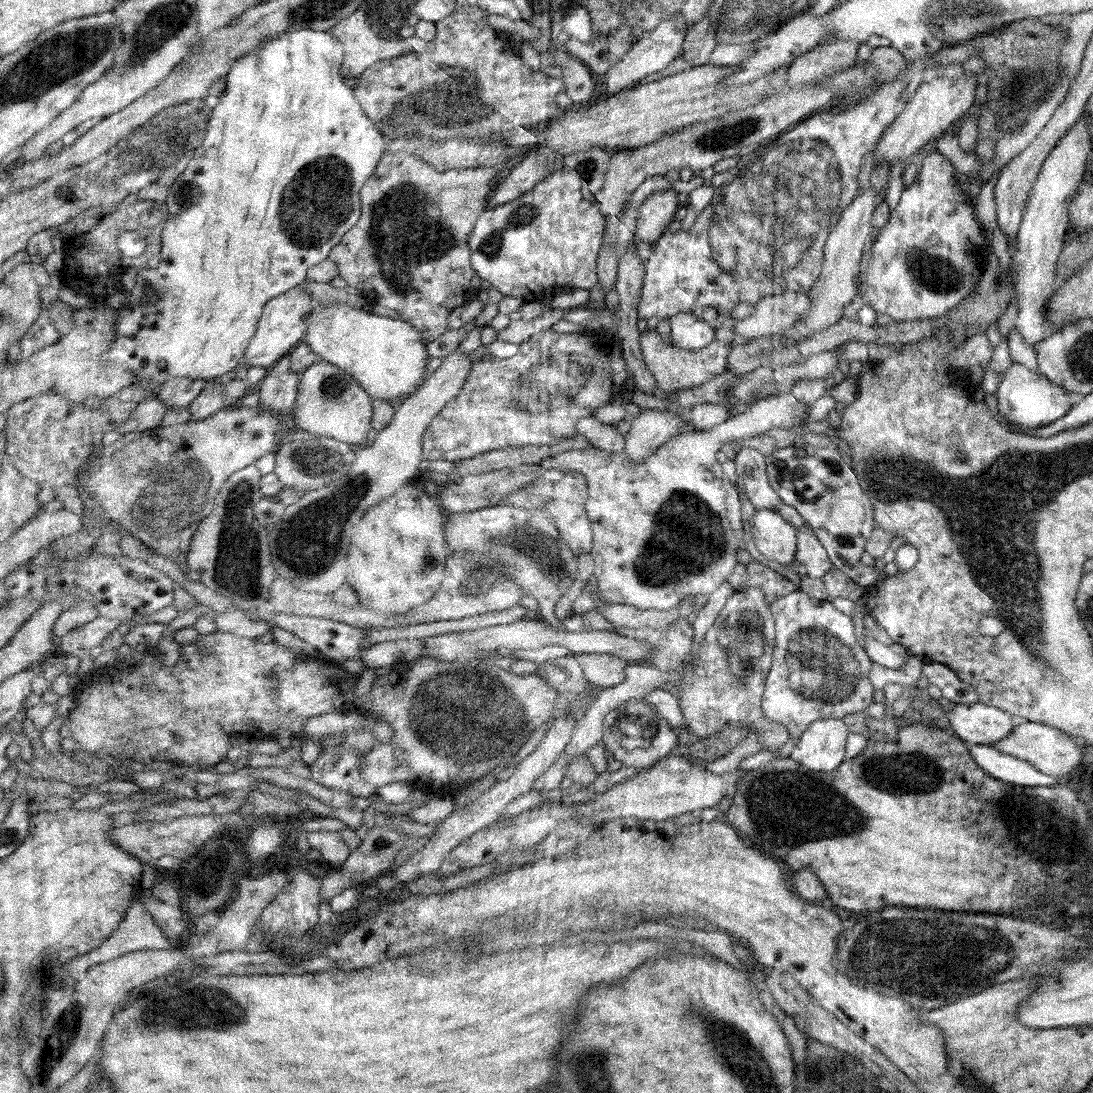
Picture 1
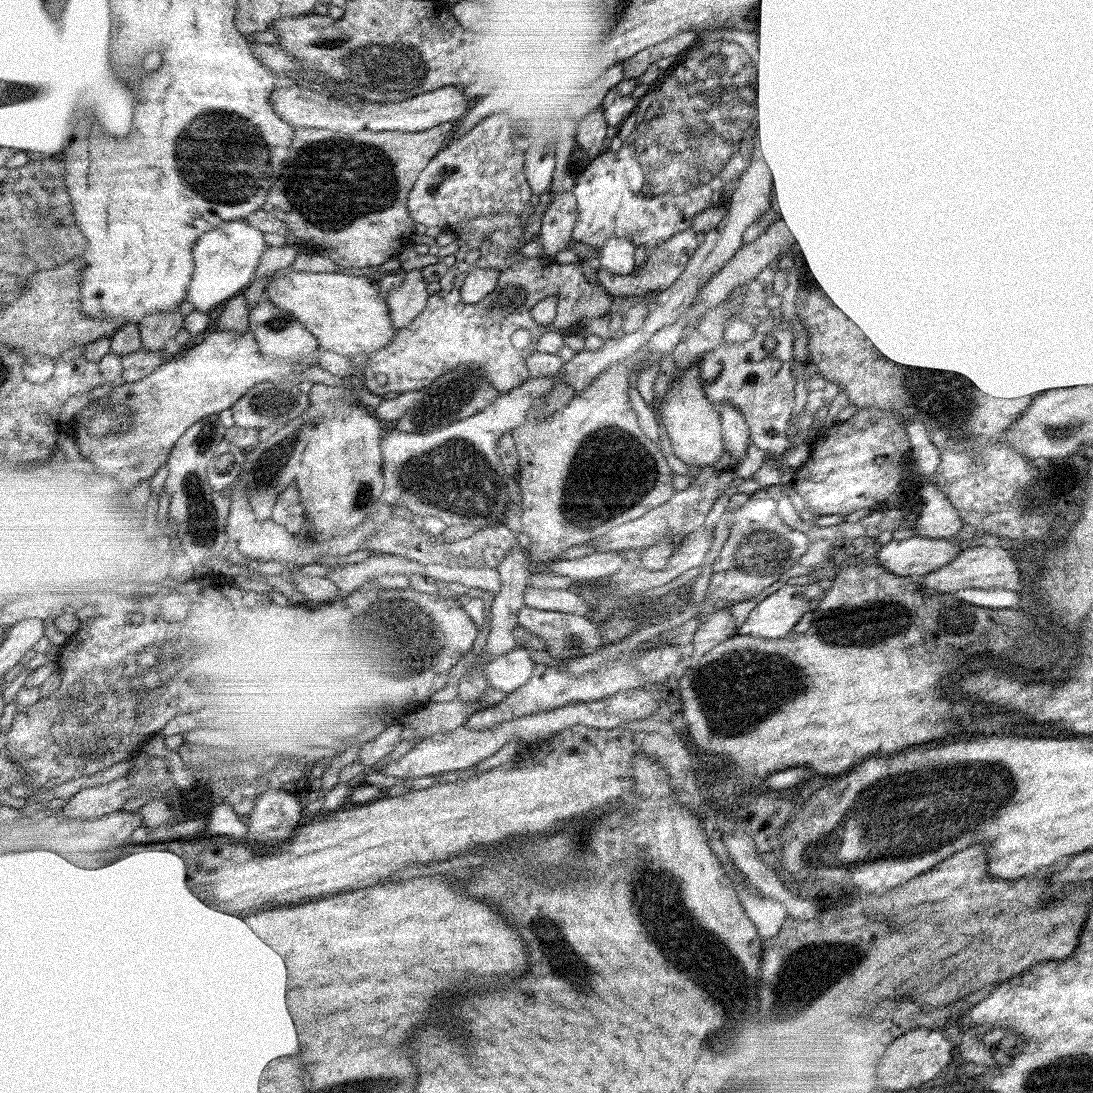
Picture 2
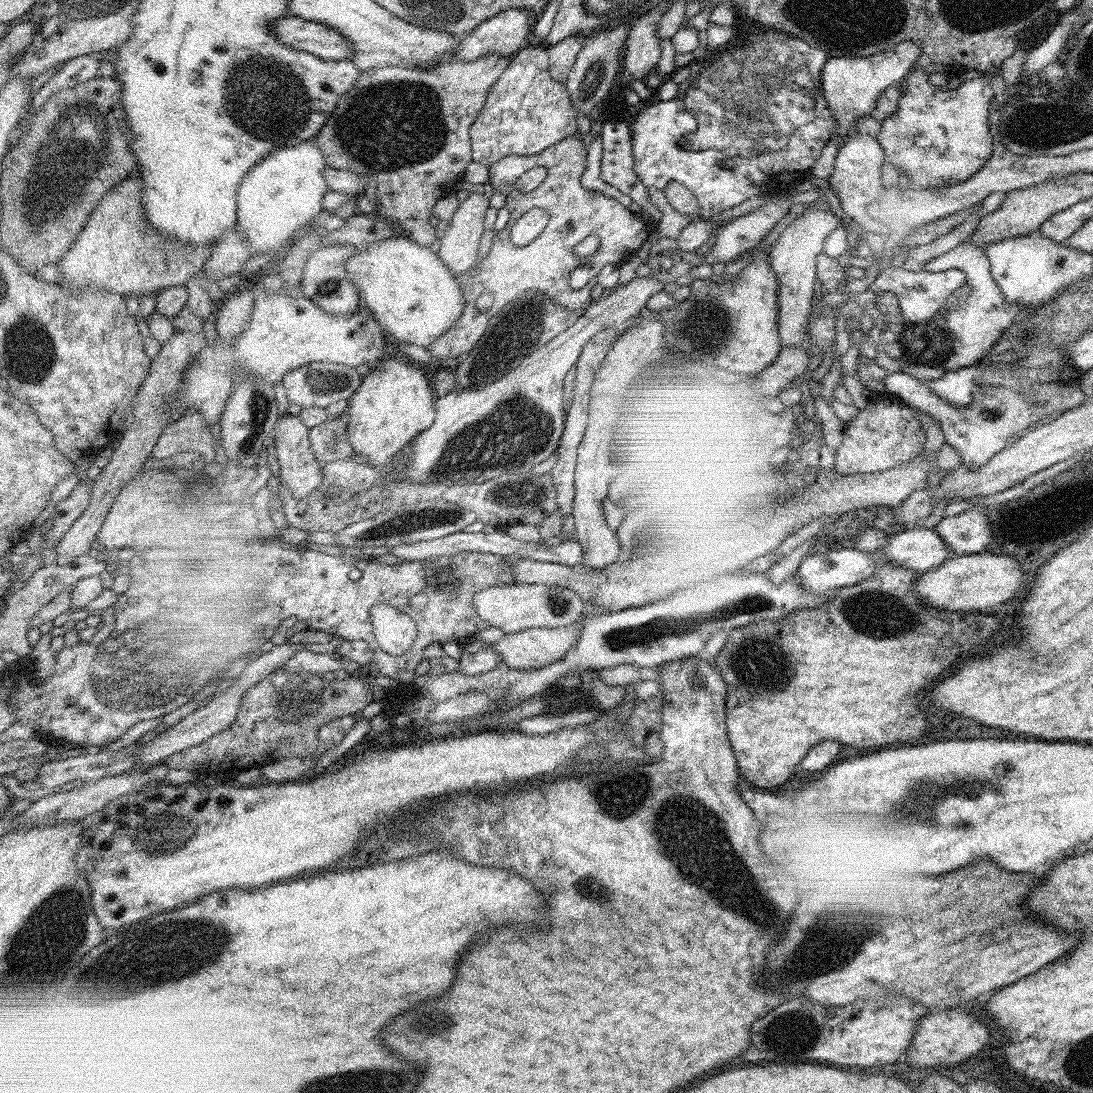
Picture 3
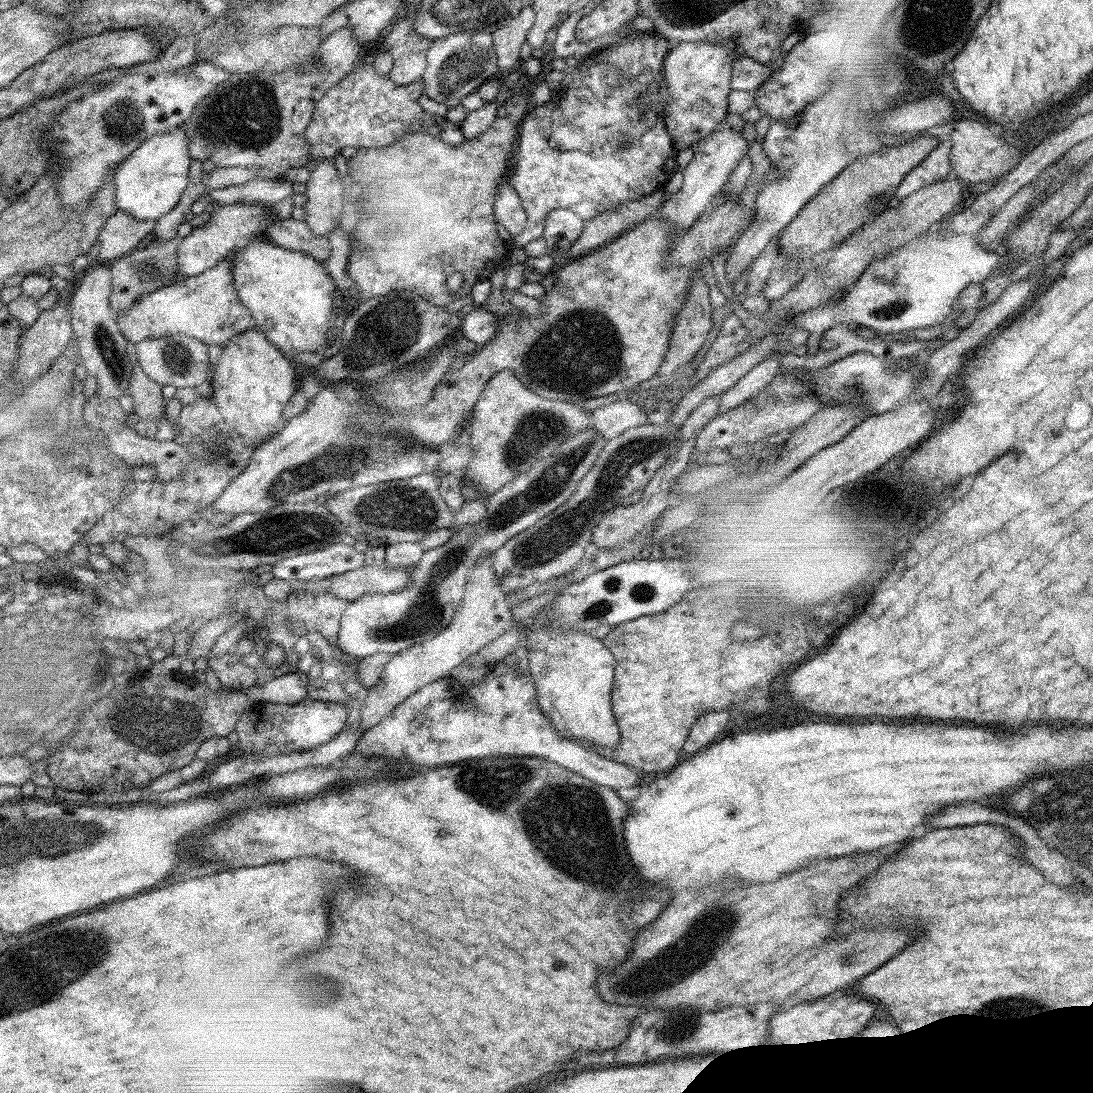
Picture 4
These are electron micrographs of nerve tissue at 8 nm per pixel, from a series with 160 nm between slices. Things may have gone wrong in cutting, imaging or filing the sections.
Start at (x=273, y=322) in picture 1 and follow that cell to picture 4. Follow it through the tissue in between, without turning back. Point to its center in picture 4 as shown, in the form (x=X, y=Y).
(x=153, y=182)

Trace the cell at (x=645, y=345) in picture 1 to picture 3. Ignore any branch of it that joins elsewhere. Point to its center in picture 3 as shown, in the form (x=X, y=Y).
(x=548, y=261)

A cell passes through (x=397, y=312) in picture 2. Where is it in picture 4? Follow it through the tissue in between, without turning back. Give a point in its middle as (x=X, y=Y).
(x=325, y=193)

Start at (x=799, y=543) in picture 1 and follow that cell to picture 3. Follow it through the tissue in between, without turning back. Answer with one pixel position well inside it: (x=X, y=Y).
(x=792, y=258)

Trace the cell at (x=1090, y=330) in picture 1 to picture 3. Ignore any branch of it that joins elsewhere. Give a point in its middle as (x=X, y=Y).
(x=1059, y=227)

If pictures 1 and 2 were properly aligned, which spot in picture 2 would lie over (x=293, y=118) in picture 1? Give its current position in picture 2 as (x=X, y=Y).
(x=172, y=62)

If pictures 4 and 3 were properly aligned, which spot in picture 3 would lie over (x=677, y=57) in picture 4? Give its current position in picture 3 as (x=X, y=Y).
(x=821, y=75)

